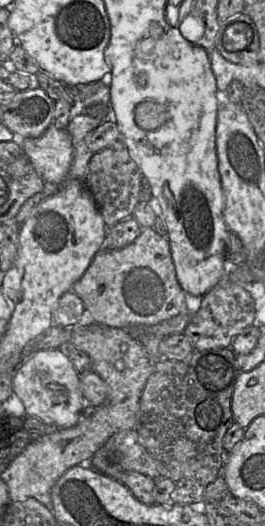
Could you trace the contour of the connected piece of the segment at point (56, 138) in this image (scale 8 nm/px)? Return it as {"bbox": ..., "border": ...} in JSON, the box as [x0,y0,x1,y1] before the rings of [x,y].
{"bbox":[20,125,73,184],"border":[[[50,125],[36,138],[23,138],[20,145],[44,182],[61,184],[73,160],[73,146],[67,129]]]}

